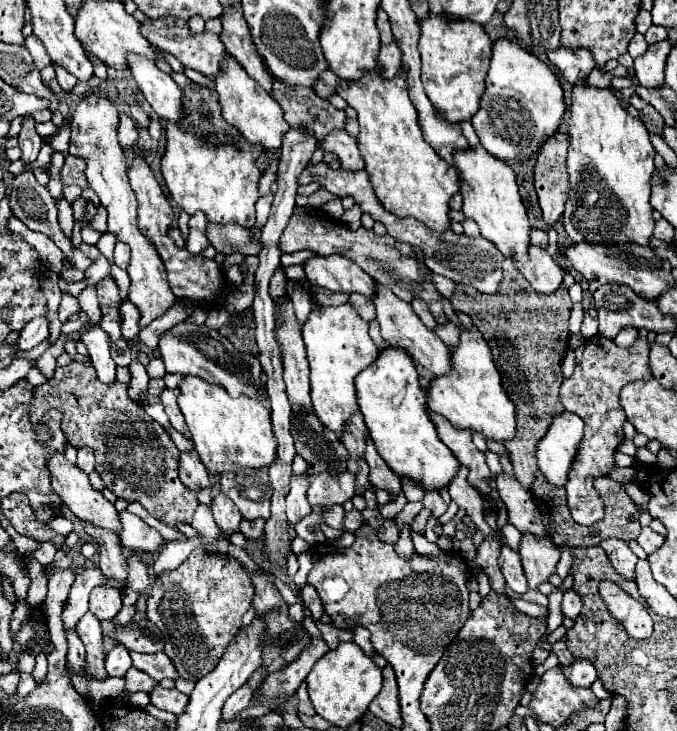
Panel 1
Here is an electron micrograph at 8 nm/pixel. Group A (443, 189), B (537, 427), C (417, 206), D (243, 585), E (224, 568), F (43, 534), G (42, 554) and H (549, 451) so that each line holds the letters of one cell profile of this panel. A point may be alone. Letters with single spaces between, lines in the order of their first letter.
A C
B
D E
F
G
H

